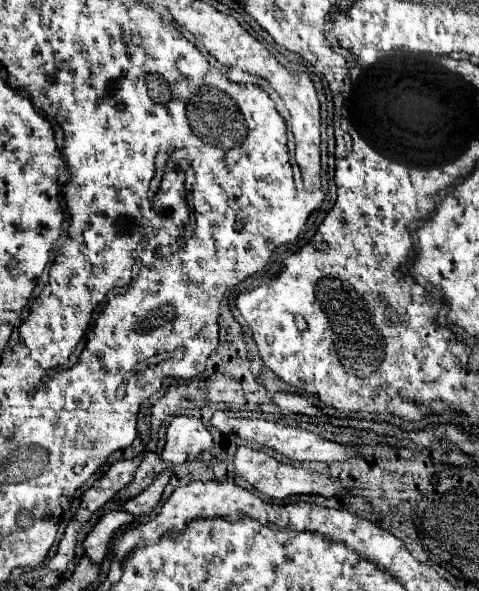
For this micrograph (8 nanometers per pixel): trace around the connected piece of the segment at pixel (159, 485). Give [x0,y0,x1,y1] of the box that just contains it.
[122,470,172,516]

